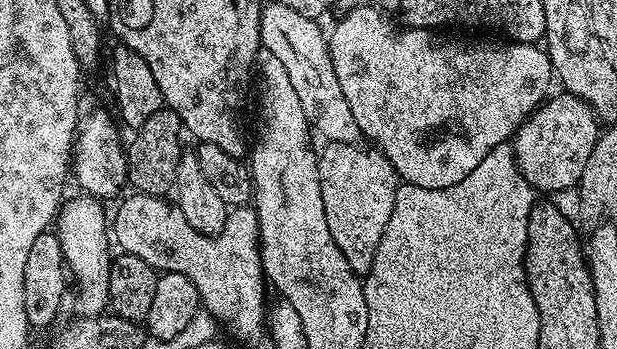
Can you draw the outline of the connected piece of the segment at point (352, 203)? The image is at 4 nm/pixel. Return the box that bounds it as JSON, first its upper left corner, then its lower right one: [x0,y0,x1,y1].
[317,142,399,273]

